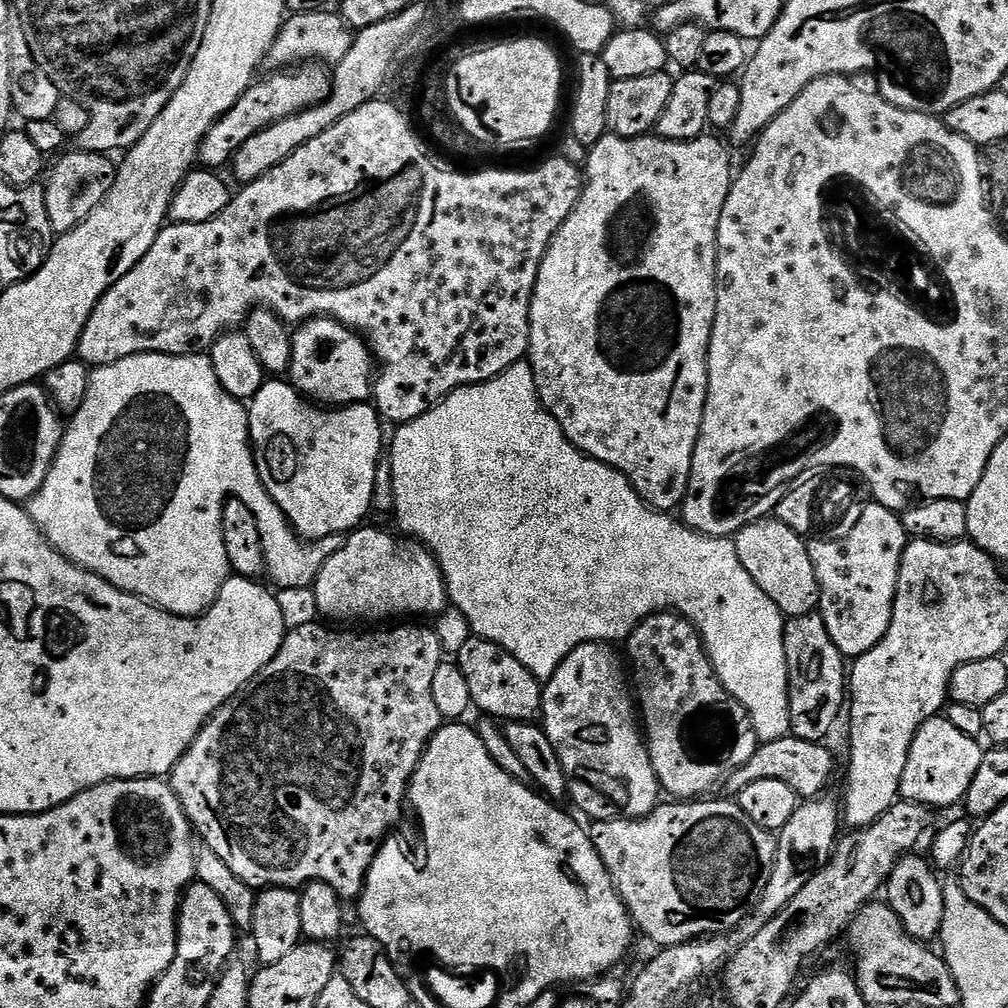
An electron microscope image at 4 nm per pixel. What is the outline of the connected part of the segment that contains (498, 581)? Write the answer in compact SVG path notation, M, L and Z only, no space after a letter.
M527 359L519 360L490 382L454 390L441 404L435 404L426 414L422 414L422 418L414 418L414 422L399 425L393 432L396 433L392 436L390 463L393 466L394 517L400 523L399 531L405 537L420 541L436 557L444 575L444 584L448 587L451 607L465 616L471 631L479 639L502 646L514 658L518 658L518 662L522 662L522 666L526 666L526 670L530 670L537 680L548 682L558 666L562 666L564 659L578 646L627 641L636 625L641 624L647 616L671 610L685 616L700 632L704 648L708 651L722 686L750 714L757 741L774 742L791 733L791 693L788 692L788 667L784 649L786 617L778 606L774 606L774 602L770 602L770 598L766 598L766 594L762 594L758 582L746 574L746 566L742 566L738 558L735 543L722 536L704 536L687 528L679 519L671 520L671 515L649 508L623 474L579 452L566 438L562 426L558 426L554 417L544 409L540 392L536 388L534 370Z

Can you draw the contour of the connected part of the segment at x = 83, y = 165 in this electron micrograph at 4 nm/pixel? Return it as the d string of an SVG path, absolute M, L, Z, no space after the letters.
M75 150L69 153L69 156L61 155L61 160L53 168L51 165L46 176L46 210L49 211L50 226L56 234L63 234L78 227L104 201L116 181L117 165L111 164L107 155Z

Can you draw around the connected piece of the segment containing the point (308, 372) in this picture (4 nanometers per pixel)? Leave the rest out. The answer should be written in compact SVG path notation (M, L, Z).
M334 319L305 320L292 332L292 361L287 375L291 385L317 405L365 403L374 392L372 364L374 357L367 339L359 331L347 328Z

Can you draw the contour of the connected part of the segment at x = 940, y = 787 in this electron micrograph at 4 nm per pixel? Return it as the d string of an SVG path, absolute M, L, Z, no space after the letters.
M943 715L930 718L918 730L910 746L910 758L906 758L906 771L902 773L901 797L915 804L922 804L929 810L948 808L951 804L959 805L970 790L970 782L974 782L974 774L978 774L978 766L982 766L985 749L980 748L980 743L977 737L962 734L962 730L958 730L958 726L954 726L954 722Z

